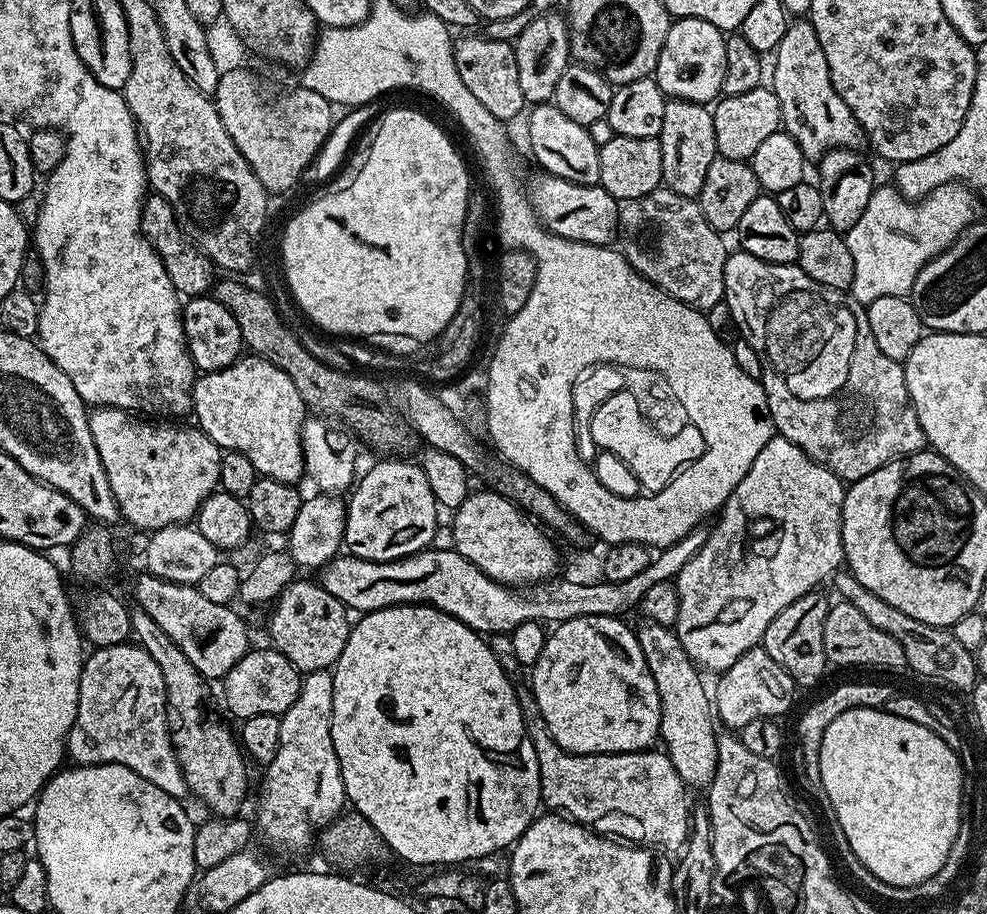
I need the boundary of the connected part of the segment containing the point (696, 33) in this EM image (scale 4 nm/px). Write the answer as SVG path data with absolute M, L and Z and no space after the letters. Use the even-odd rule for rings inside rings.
M702 18L673 19L654 73L656 85L664 91L665 97L708 106L721 95L722 78L726 78L725 33L718 26L710 26L710 22L702 22Z

